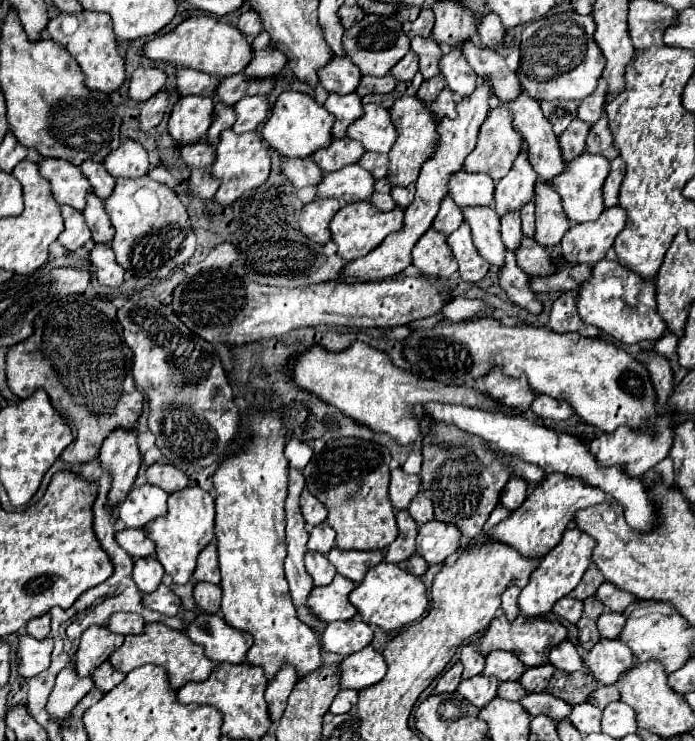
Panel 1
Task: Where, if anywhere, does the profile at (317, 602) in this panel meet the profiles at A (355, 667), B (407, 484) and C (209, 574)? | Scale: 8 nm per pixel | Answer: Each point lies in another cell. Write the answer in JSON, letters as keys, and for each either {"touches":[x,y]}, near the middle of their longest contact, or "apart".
{"A":"apart","B":"apart","C":"apart"}

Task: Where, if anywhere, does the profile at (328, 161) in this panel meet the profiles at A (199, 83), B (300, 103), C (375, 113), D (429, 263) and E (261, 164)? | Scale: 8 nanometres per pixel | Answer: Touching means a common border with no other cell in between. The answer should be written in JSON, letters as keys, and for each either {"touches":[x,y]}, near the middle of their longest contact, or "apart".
{"A":"apart","B":{"touches":[321,148]},"C":{"touches":[358,142]},"D":"apart","E":"apart"}

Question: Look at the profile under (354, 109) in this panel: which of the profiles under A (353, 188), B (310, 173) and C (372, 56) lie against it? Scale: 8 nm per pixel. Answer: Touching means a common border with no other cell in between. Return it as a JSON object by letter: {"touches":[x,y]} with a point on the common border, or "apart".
{"A":"apart","B":"apart","C":"apart"}

